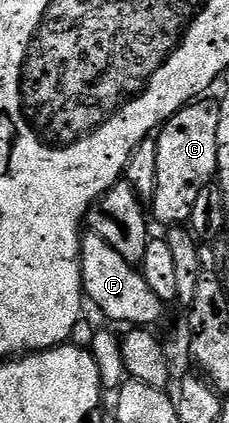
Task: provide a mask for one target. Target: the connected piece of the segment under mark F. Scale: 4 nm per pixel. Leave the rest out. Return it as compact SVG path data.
M93 231L82 234L83 246L81 255L81 271L83 272L83 295L91 301L111 321L122 327L155 327L163 317L165 302L153 295L149 283L145 283L142 272L125 259L121 259L118 251L105 242Z

